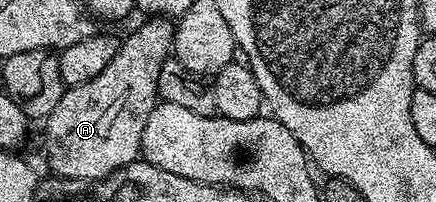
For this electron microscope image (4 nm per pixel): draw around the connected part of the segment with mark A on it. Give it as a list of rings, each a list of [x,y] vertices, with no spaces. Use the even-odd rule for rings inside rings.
[[[148,18],[143,22],[145,24],[138,25],[128,37],[121,39],[118,54],[114,54],[102,74],[73,88],[65,87],[58,106],[54,106],[43,121],[44,152],[55,175],[67,180],[104,180],[119,168],[133,164],[141,155],[142,130],[146,130],[146,122],[158,103],[158,73],[173,55],[172,40],[176,36],[171,19]]]

